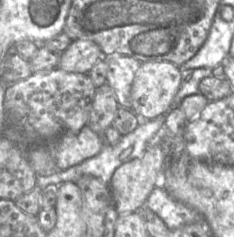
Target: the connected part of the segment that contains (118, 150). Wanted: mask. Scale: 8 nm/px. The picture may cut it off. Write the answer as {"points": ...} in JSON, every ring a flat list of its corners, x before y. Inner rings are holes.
{"points":[[160,116,150,121,142,120,141,124,139,123,133,132,122,136,117,144,113,146,104,144,103,148,96,156,89,158,76,166,70,167,67,170,58,171,50,176,37,176,37,186,43,189,51,184,59,186,64,182,76,183,79,178,85,175,96,177,106,185,110,185,115,170,121,165,141,157,148,149,148,142,160,129,164,128,164,124,165,116]]}

